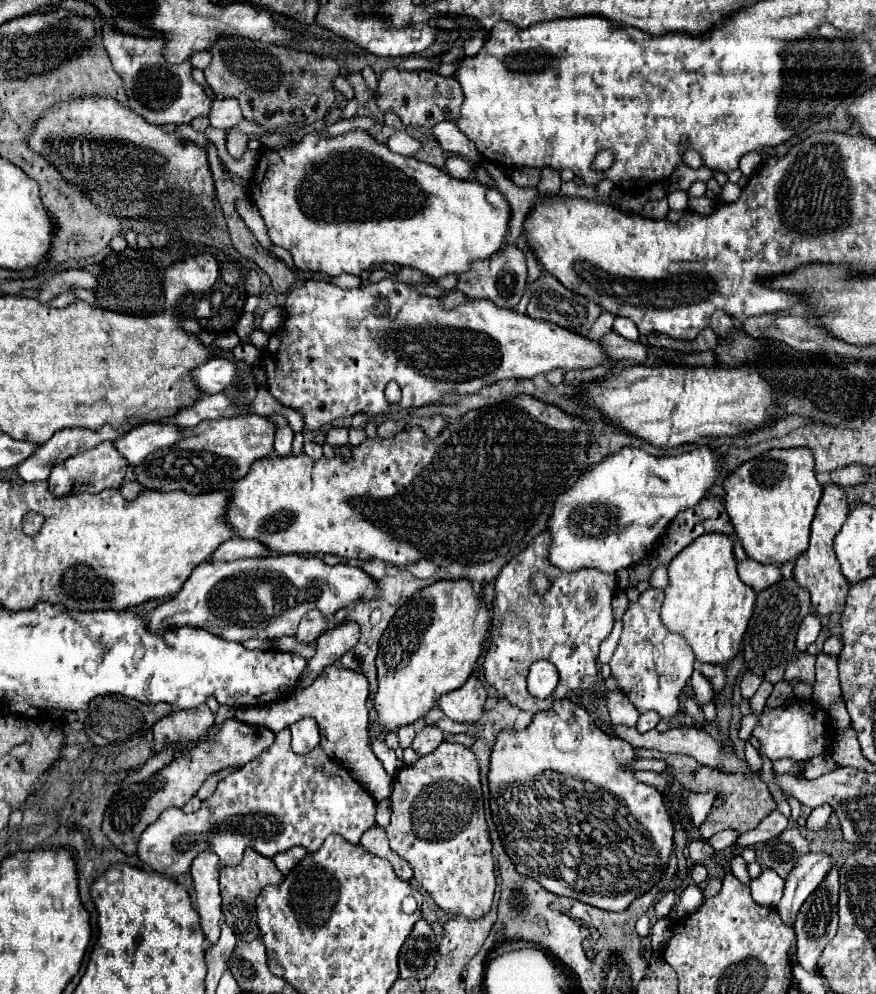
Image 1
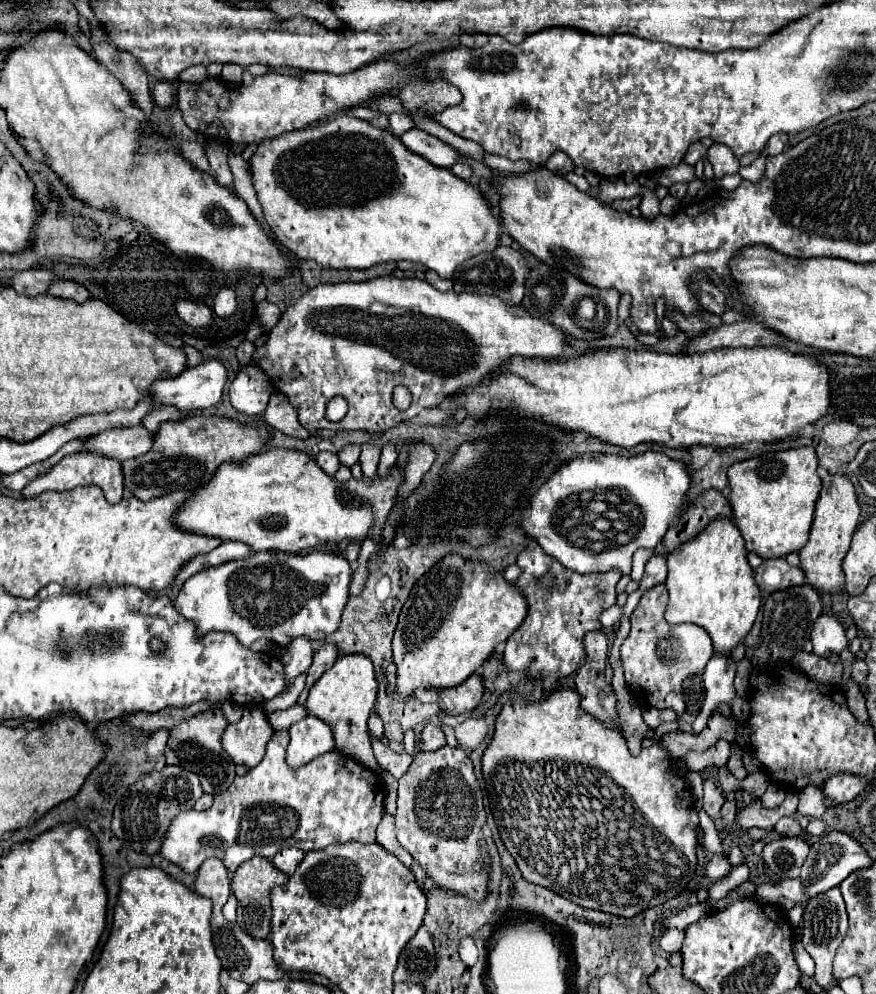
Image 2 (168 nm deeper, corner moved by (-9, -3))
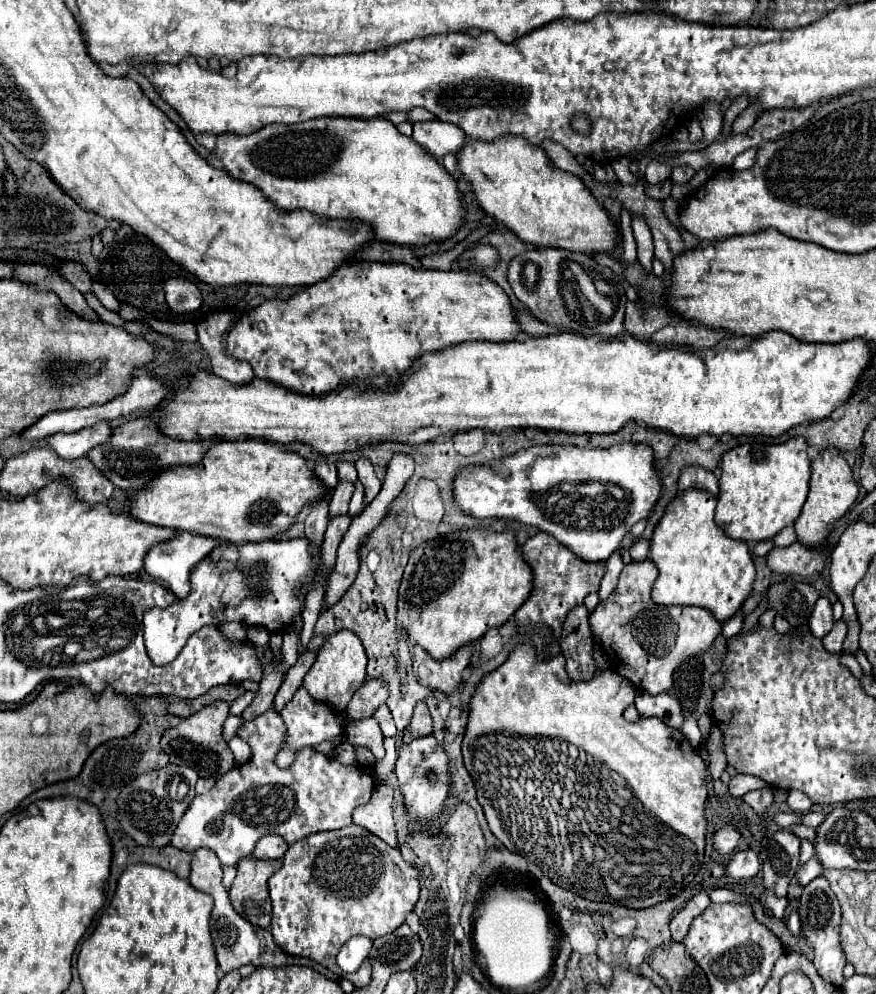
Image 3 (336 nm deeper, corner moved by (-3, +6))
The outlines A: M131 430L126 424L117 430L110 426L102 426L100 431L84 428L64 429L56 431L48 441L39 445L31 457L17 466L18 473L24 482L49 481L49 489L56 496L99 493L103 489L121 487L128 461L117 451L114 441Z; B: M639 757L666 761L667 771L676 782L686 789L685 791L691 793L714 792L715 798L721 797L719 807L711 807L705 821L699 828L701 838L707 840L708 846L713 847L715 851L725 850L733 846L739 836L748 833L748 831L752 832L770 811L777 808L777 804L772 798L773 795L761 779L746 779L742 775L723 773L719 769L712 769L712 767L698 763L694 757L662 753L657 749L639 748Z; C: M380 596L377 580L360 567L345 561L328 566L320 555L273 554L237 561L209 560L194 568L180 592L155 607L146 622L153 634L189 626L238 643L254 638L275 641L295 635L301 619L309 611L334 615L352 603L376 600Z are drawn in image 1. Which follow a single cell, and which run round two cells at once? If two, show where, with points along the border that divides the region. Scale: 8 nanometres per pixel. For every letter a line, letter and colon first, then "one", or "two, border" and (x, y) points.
A: two, border (113, 442), (111, 440), (104, 440), (87, 450), (66, 458), (51, 469), (48, 479)
B: two, border (739, 835), (734, 830), (724, 829), (716, 832), (707, 840)
C: one

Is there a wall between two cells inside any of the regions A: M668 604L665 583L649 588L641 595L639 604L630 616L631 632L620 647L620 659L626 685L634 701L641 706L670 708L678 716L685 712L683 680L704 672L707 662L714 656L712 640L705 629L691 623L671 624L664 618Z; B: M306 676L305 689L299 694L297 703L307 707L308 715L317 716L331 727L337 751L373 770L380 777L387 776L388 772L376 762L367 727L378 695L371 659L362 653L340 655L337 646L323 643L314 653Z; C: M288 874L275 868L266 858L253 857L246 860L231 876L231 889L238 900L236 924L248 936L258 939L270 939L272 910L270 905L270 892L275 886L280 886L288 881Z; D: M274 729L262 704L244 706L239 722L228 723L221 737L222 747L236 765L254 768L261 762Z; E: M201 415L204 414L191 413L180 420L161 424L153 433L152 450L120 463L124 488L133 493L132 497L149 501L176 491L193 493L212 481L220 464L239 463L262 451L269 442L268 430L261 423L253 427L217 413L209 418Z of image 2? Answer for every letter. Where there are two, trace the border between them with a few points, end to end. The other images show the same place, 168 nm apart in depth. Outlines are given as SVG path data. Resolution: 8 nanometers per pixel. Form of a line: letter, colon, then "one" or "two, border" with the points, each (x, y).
A: one
B: two, border (339, 654), (335, 661), (312, 685), (307, 694), (305, 704)
C: one
D: one
E: one

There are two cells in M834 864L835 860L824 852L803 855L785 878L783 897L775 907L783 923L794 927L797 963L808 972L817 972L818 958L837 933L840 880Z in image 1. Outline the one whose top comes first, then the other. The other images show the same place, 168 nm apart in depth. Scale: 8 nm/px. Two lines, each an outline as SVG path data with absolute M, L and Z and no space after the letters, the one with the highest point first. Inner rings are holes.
M809 852L796 862L785 878L783 897L775 907L783 923L794 926L798 911L816 887L823 883L834 864L835 860L824 852Z
M835 865L824 877L823 883L809 895L803 907L798 911L794 930L796 933L797 963L808 972L817 972L817 962L822 951L837 933L839 923L838 901L840 892L839 868Z

